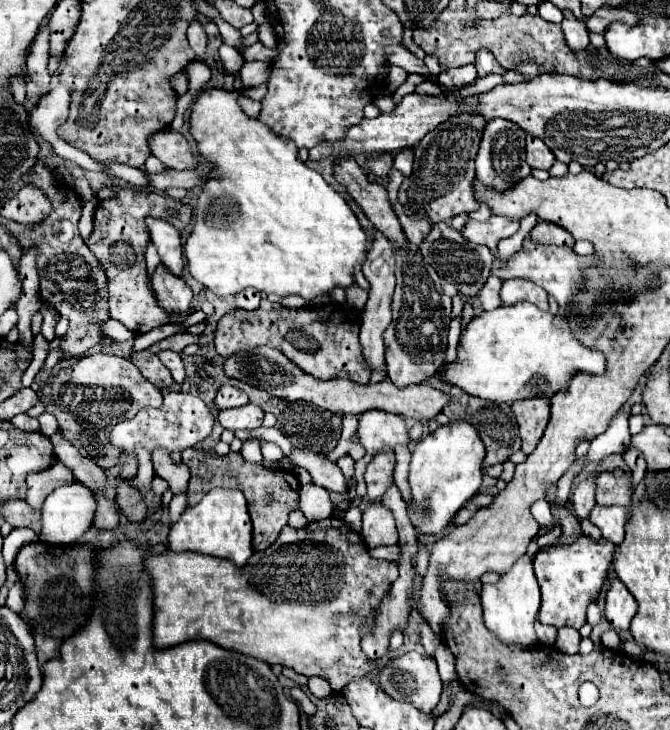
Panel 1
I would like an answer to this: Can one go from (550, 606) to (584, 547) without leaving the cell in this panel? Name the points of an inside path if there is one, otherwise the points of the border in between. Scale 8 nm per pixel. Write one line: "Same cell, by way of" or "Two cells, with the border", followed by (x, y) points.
Same cell, by way of (560, 588), (582, 559)

